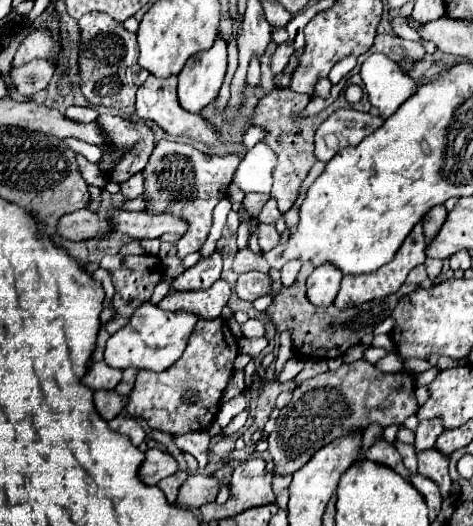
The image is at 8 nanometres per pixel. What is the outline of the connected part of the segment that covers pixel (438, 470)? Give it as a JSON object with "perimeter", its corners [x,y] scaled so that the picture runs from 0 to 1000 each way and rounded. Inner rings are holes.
{"perimeter":[[[894,856],[886,863],[886,901],[911,909],[928,920],[937,947],[953,935],[953,909],[949,909],[949,867],[928,863],[928,856]]]}

